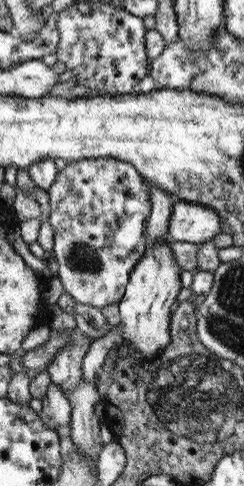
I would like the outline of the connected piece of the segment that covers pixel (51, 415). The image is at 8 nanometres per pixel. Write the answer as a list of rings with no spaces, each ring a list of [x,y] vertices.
[[[50,382],[40,401],[42,407],[38,416],[47,429],[56,431],[58,426],[69,423],[71,405],[65,393],[56,384]]]

